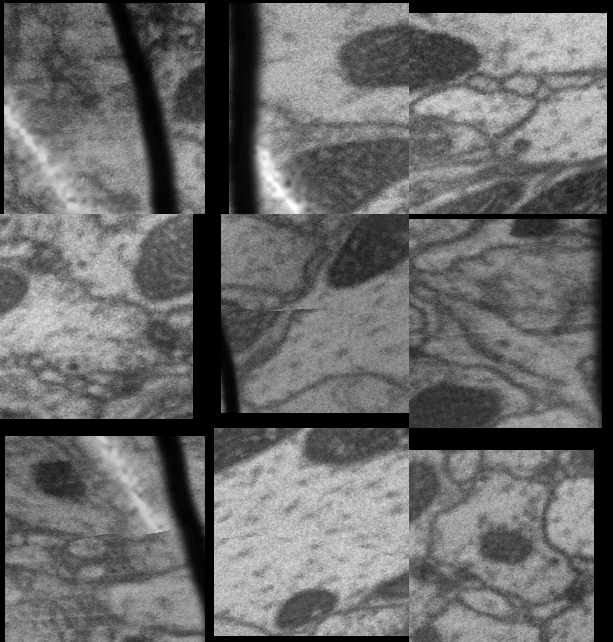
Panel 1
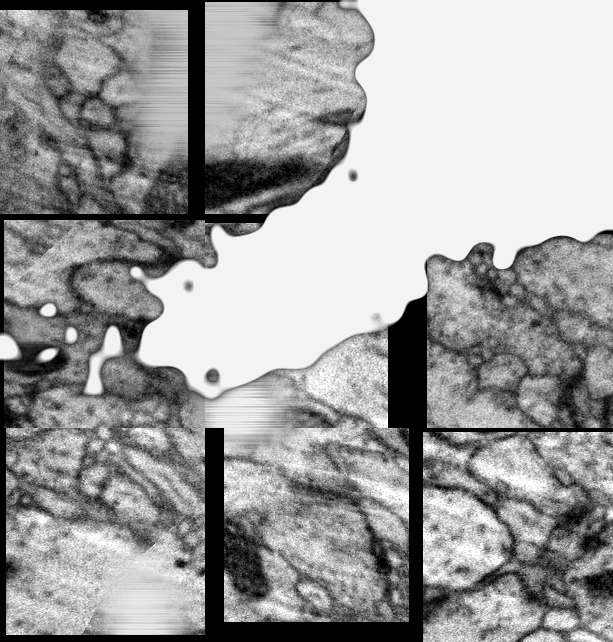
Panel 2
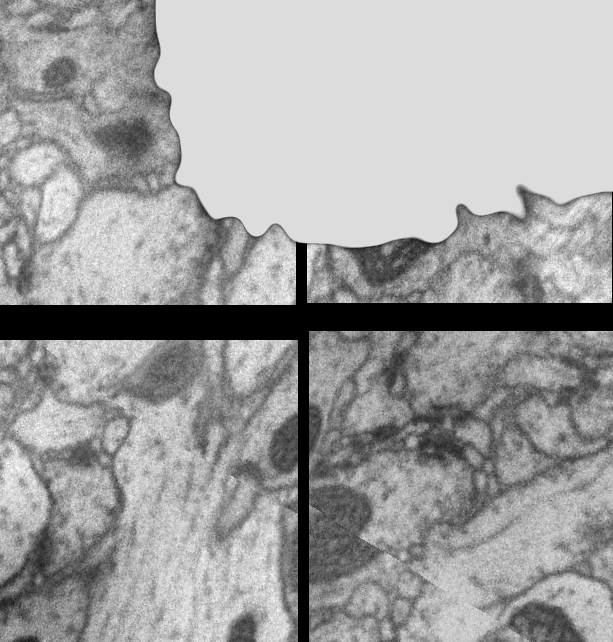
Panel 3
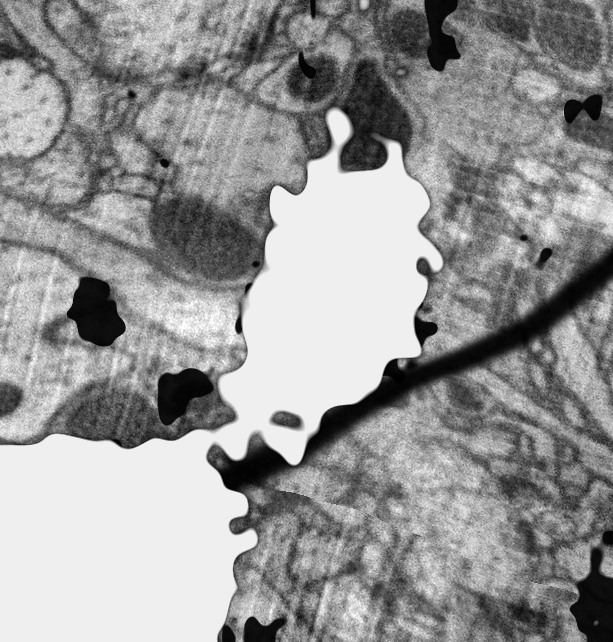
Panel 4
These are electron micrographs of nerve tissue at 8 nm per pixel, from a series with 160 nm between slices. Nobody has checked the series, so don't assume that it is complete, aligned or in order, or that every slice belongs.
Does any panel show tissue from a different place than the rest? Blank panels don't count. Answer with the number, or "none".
none

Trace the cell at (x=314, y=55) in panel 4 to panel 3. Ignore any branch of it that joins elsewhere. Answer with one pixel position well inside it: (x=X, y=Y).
(x=62, y=193)

